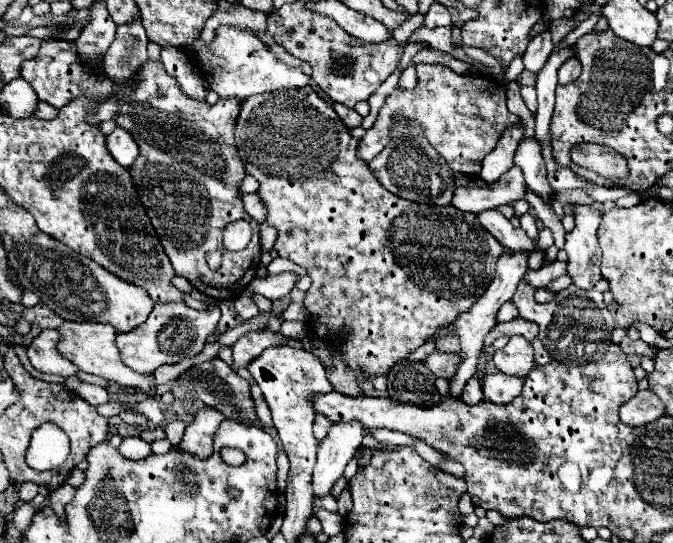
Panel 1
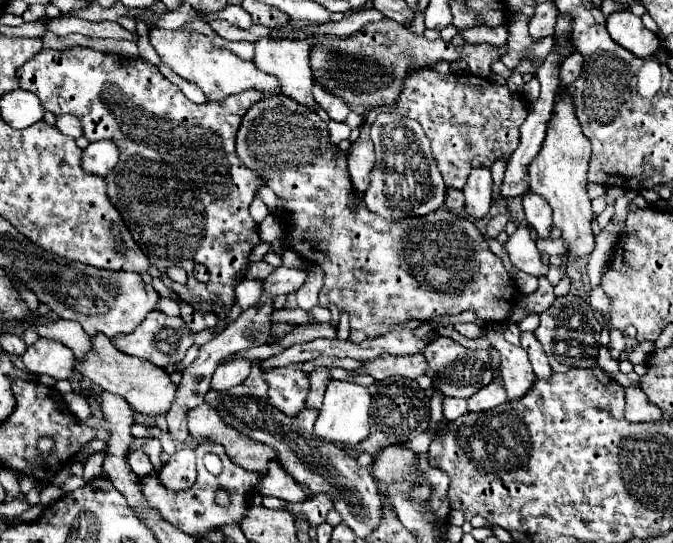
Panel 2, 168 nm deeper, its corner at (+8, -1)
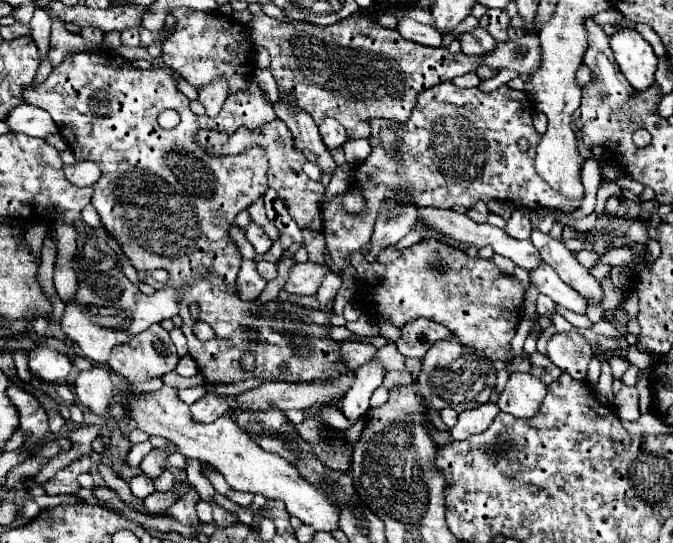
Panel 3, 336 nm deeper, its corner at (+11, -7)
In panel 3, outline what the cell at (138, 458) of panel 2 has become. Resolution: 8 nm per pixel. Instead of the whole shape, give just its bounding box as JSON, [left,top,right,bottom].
[128,474,154,498]

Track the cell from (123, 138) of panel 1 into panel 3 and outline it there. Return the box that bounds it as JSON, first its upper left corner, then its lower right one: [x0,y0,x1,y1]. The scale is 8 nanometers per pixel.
[64,160,102,186]

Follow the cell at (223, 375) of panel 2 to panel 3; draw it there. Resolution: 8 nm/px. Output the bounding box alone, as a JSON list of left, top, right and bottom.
[190,394,230,422]

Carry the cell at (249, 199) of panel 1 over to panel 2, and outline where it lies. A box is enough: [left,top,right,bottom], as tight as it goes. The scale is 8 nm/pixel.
[249,198,269,224]

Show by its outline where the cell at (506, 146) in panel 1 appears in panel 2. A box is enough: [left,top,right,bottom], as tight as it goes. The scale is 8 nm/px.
[465,168,491,220]

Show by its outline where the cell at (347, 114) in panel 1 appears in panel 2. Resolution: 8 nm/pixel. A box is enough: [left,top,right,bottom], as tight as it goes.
[327,122,351,146]

